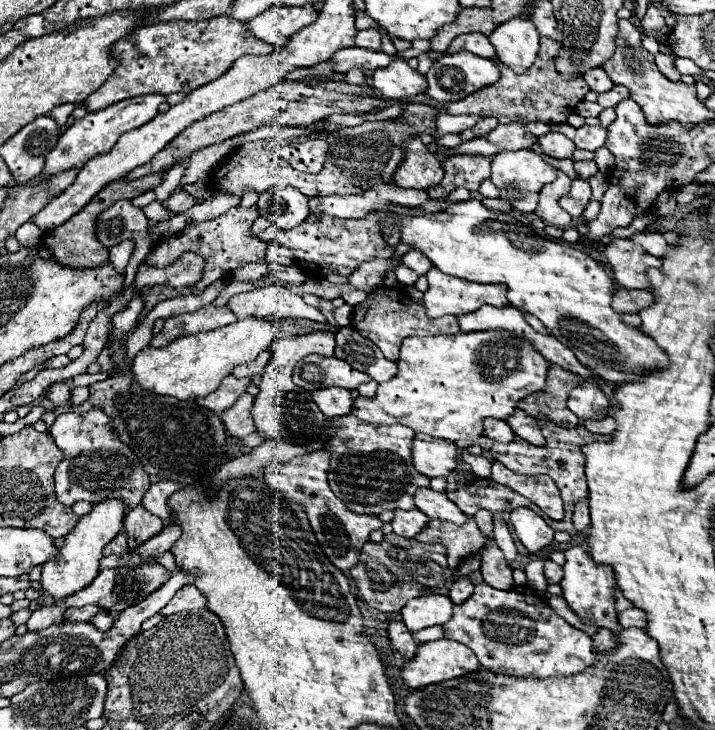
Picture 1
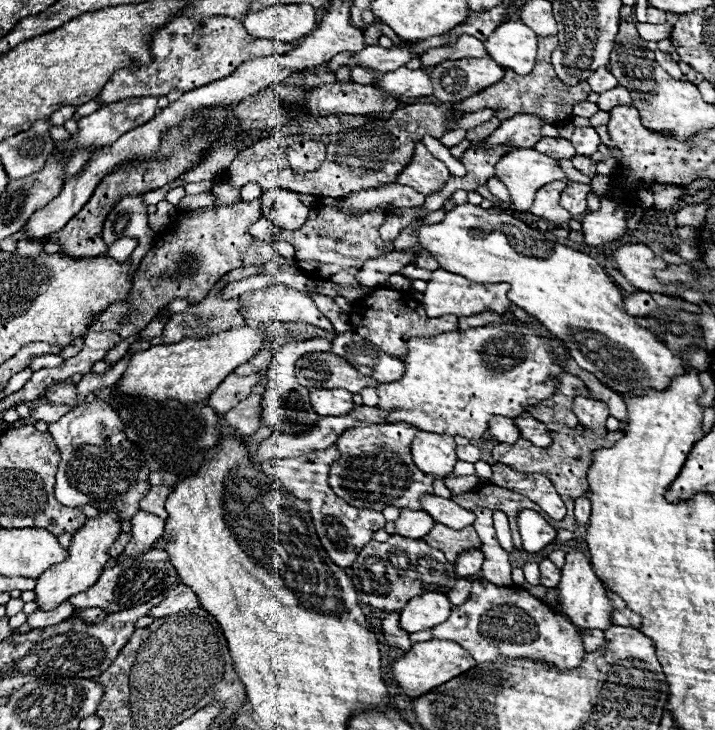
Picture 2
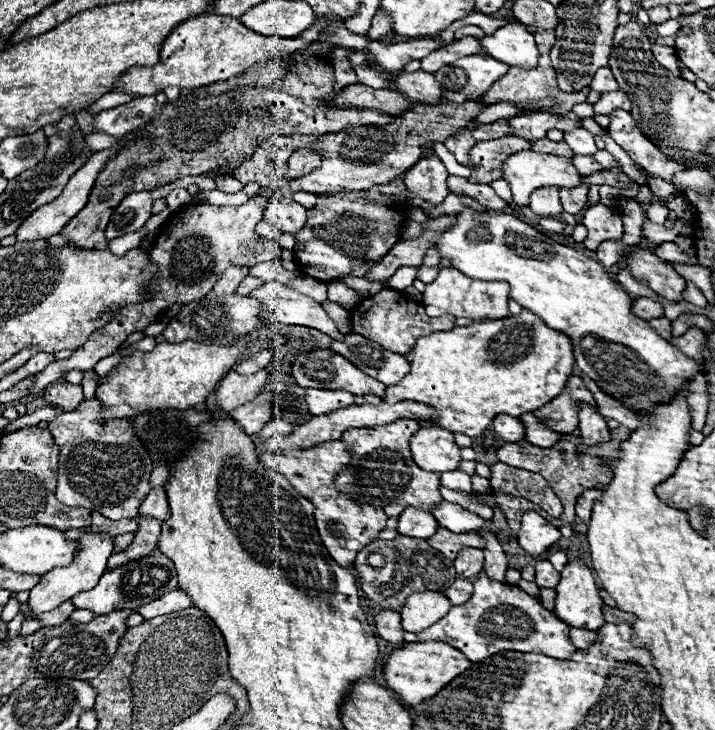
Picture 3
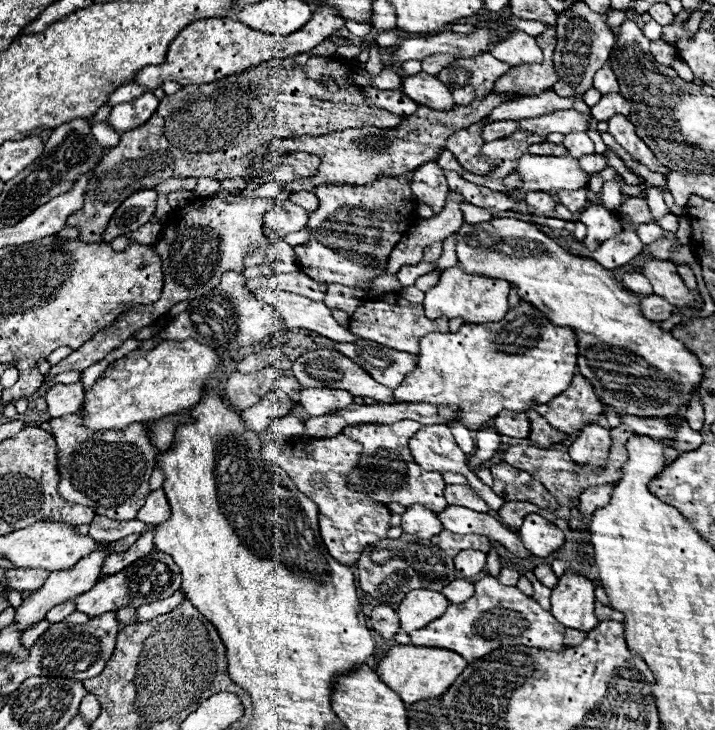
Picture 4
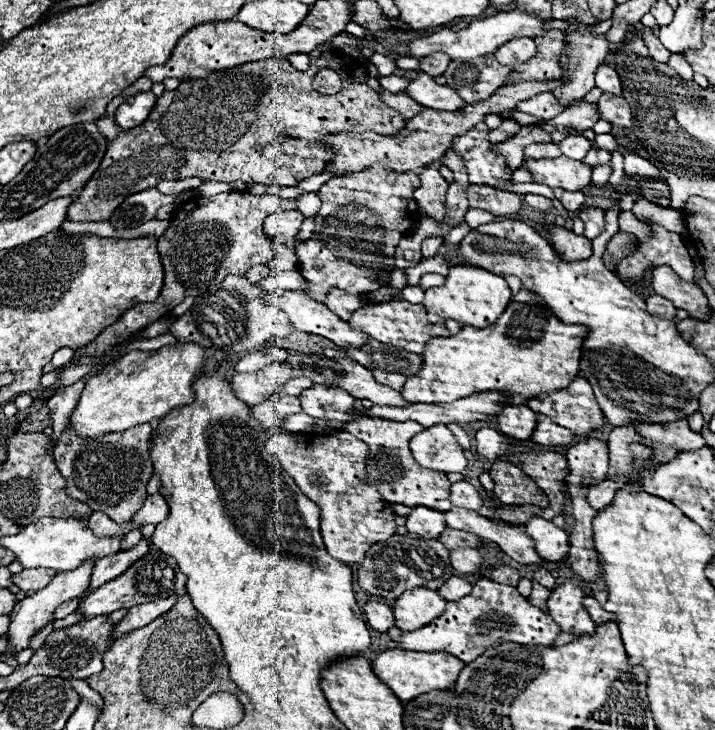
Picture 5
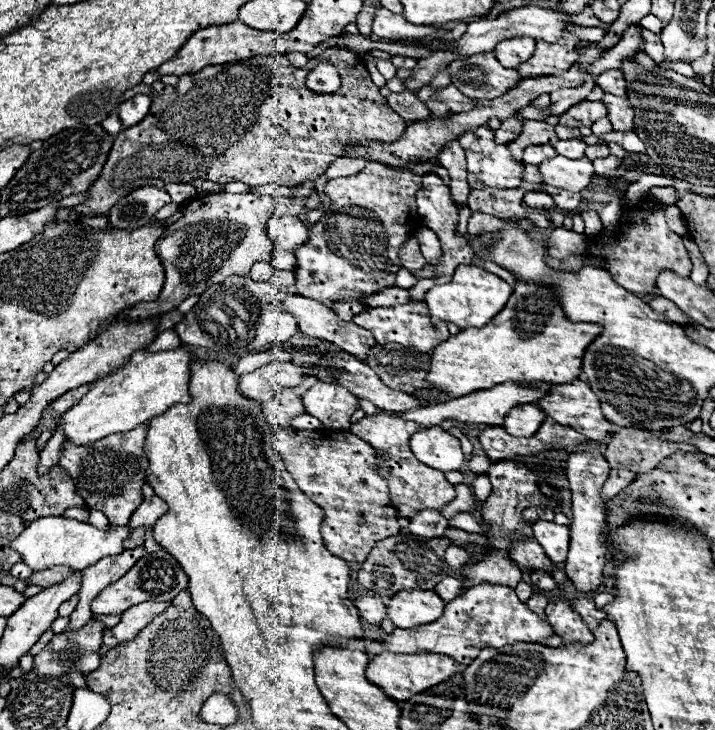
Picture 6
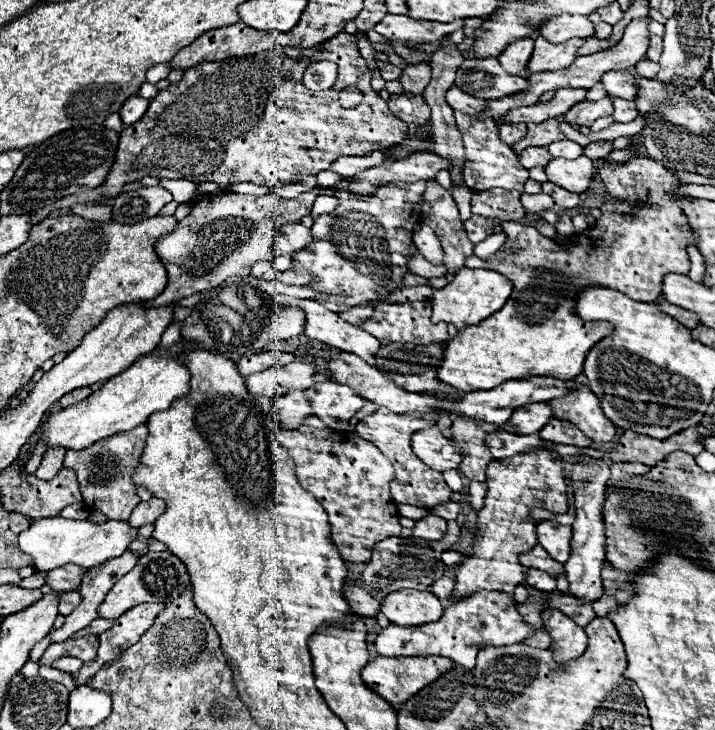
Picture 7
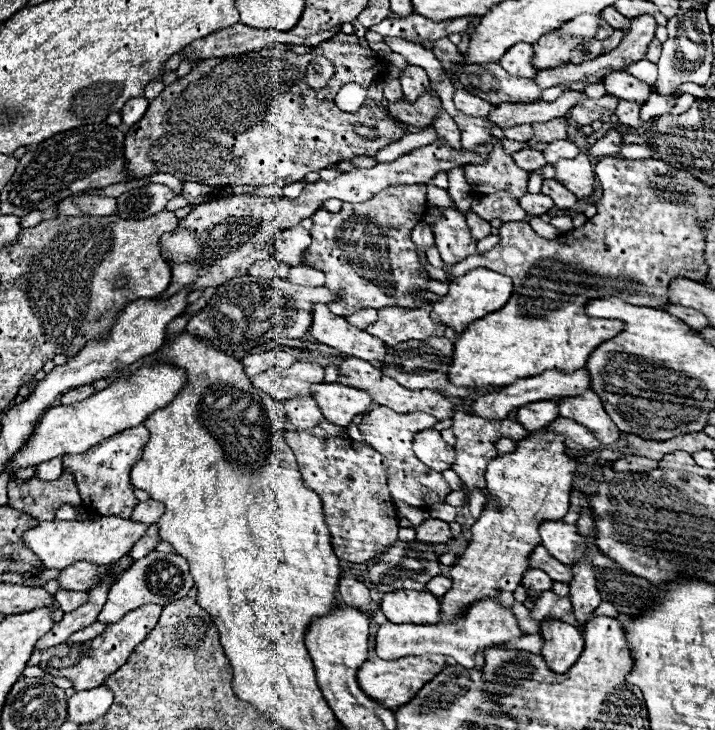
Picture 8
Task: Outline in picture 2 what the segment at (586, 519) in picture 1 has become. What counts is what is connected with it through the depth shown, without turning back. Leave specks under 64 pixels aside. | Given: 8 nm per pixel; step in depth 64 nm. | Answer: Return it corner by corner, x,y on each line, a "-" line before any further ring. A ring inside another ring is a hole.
586,494
586,496
582,496
582,498
576,500
576,506
574,506
576,522
578,522
580,526
588,524
588,520
578,520
578,518
588,518
588,514
590,514
590,500
588,500
588,494

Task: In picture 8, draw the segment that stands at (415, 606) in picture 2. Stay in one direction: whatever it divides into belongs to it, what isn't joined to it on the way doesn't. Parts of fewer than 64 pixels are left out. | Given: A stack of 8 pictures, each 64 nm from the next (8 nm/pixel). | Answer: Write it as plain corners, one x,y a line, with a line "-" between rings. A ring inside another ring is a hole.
396,590
380,600
380,608
392,624
430,622
440,620
440,602
426,590

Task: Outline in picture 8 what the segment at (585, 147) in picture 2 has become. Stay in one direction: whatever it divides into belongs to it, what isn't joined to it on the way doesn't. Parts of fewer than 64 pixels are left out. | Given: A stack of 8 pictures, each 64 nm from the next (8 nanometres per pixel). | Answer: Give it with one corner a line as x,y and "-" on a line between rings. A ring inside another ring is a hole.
570,140
550,142
550,144
546,146
546,150
544,150
544,156
546,156
546,162
548,162
548,164
558,162
560,158
572,160
572,158
576,158
576,154
580,154
580,148
578,148
574,142
570,142

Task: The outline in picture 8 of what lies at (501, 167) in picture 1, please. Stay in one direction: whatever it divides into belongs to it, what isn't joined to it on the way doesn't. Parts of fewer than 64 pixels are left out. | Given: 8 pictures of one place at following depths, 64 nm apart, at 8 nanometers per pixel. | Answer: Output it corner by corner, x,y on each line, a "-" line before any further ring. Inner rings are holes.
580,152
572,160
560,160
552,166
556,172
554,180
560,182
562,186
566,186
570,192
574,192
580,200
588,198
592,194
594,184
596,184
596,176
594,176
594,168
584,152

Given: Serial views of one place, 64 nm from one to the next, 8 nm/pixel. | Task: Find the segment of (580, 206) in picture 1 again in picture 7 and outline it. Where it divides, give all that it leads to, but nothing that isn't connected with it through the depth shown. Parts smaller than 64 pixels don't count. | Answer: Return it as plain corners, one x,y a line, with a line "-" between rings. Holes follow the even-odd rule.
544,182
544,184
542,184
542,192
544,192
544,194
550,194
550,196
554,198
554,202
556,202
560,208
566,208
566,210
576,208
578,202
580,202
580,196
578,196
578,194
572,194
572,192
568,192
568,190
564,190
564,188
552,184
552,182

